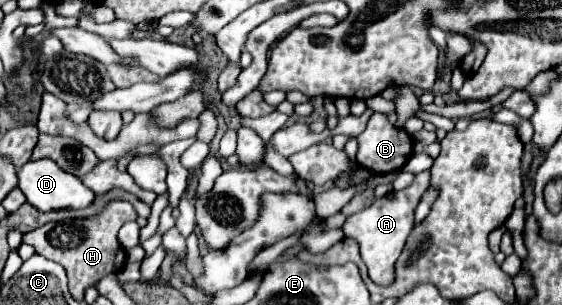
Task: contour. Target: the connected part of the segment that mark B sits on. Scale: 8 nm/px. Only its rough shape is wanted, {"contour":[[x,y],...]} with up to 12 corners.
{"contour":[[376,112],[356,138],[358,162],[374,174],[398,172],[414,142]]}

